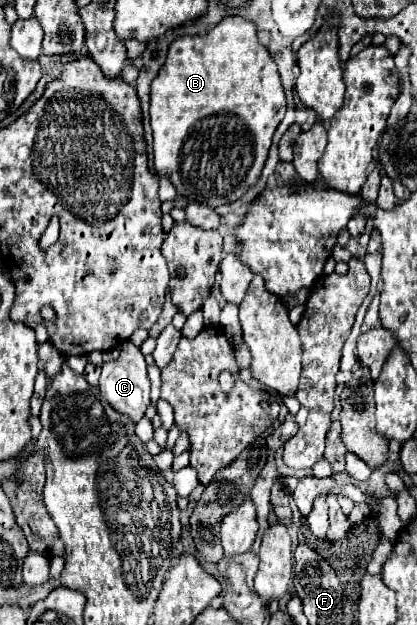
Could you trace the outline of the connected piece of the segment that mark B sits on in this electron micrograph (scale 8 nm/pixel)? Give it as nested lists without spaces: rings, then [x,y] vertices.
[[[229,16],[229,18],[223,18],[211,32],[207,32],[203,36],[177,38],[167,52],[167,60],[165,60],[163,68],[159,70],[159,76],[151,84],[151,110],[149,110],[149,114],[151,114],[151,128],[153,128],[153,166],[155,166],[155,172],[159,176],[167,176],[173,182],[173,186],[177,188],[179,196],[187,198],[189,202],[207,204],[211,208],[239,200],[259,180],[261,170],[263,170],[265,160],[267,160],[269,146],[271,146],[271,136],[285,116],[285,94],[283,94],[283,86],[279,80],[279,72],[277,72],[277,66],[275,66],[273,58],[269,56],[267,48],[259,44],[255,24],[241,18],[241,16]]]

